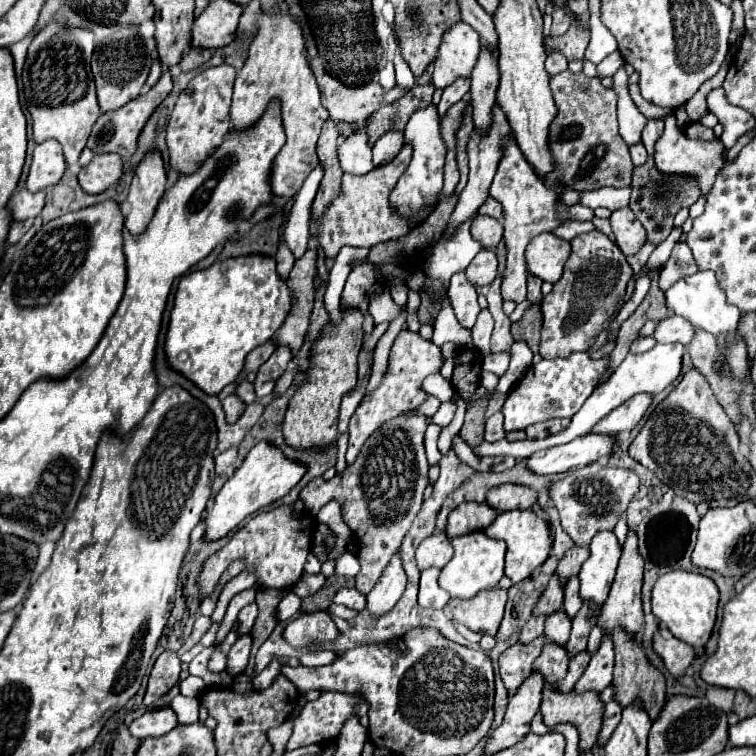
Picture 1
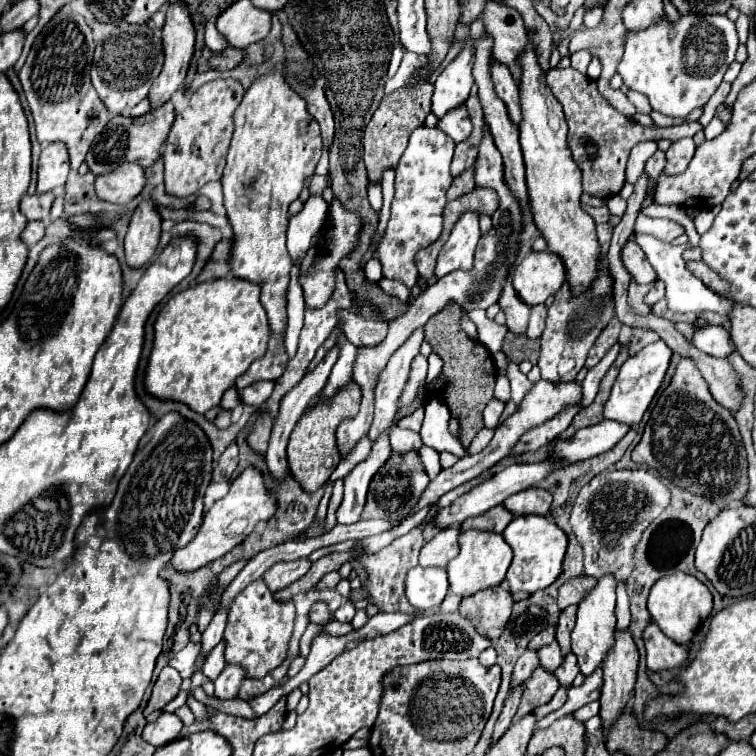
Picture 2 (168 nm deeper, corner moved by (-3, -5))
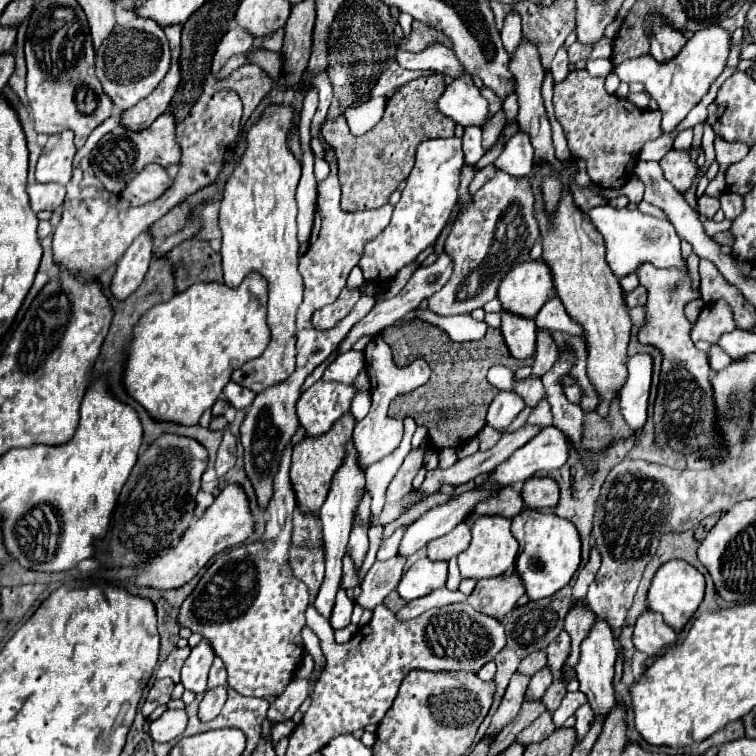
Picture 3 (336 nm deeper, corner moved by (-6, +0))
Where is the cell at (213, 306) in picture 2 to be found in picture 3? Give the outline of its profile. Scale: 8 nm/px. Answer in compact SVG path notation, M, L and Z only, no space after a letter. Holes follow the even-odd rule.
M249 274L249 278L243 280L241 286L235 288L235 290L233 290L233 288L227 288L225 284L217 284L217 282L195 284L195 286L191 286L191 288L187 288L185 292L175 294L169 302L163 302L163 304L157 304L157 306L149 308L149 310L141 316L141 320L135 324L133 334L131 334L131 342L125 346L125 356L127 356L127 360L125 360L125 366L123 366L123 378L121 378L121 382L123 382L123 388L127 390L127 394L129 394L135 402L139 402L139 404L149 412L149 416L151 416L155 422L175 422L175 424L181 424L181 426L195 426L195 424L199 422L201 414L215 404L215 400L219 398L221 390L223 390L225 384L231 380L231 372L237 370L239 366L243 366L245 362L261 356L263 350L267 348L269 328L267 328L267 322L265 322L265 316L267 316L267 314L265 314L265 312L267 312L267 290L265 290L265 288L267 288L267 286L265 286L265 282L263 282L263 278L261 278L259 274Z

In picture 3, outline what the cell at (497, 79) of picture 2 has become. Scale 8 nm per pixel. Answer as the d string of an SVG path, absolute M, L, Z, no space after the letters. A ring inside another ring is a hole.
M517 132L495 160L495 166L515 178L529 176L533 170L533 150L531 142L527 142L527 134Z

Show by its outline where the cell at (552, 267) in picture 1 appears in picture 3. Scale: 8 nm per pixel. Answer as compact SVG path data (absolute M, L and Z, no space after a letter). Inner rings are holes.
M527 260L507 272L499 284L497 298L503 312L511 312L523 318L535 318L543 302L553 294L551 274L543 260Z

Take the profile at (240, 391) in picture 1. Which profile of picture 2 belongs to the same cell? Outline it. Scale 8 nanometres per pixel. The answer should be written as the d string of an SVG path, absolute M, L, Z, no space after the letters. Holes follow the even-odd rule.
M232 387L232 389L228 389L228 391L224 393L224 399L222 399L220 407L222 407L222 409L232 411L232 409L234 409L234 407L238 407L238 405L242 405L242 401L240 401L240 393L238 393L238 389L236 389L236 387Z

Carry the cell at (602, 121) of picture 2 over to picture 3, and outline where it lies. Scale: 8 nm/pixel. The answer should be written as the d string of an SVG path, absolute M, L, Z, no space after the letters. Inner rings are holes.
M573 70L561 84L555 84L555 116L563 126L565 138L569 142L569 148L575 158L583 158L587 162L587 174L593 184L599 188L621 188L633 178L635 162L639 160L639 150L645 142L655 140L661 136L659 128L659 110L641 110L629 100L621 100L615 94L607 94L603 88L605 78L593 78L587 70Z

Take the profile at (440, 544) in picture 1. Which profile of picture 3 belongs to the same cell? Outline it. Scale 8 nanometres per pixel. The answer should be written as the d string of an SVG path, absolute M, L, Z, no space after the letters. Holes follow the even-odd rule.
M461 522L449 534L427 544L427 558L429 560L451 560L459 556L463 550L467 550L469 542L471 542L471 530L465 522Z

